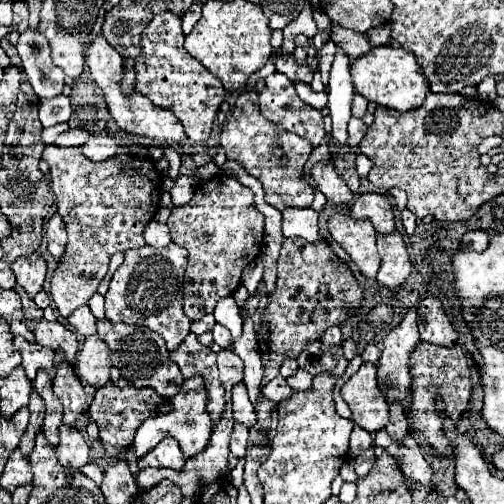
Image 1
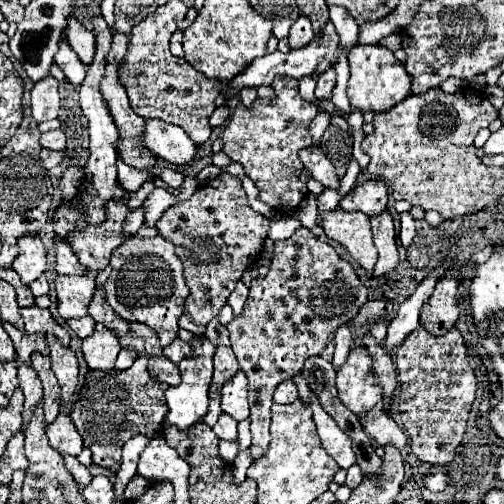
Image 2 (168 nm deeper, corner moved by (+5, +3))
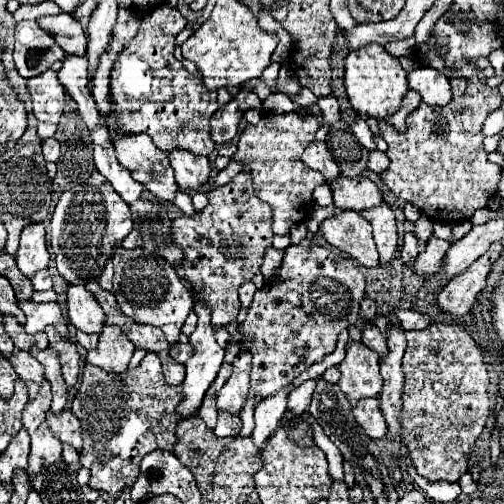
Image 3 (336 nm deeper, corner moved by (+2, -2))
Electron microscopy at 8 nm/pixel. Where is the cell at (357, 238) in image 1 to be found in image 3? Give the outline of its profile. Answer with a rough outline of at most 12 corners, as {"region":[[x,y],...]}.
{"region":[[337,211],[321,235],[363,267],[377,267],[371,225],[359,211]]}

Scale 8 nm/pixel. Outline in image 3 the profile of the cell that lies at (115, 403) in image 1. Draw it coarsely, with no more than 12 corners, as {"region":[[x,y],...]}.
{"region":[[157,353],[85,363],[71,411],[89,487],[117,499],[141,459],[173,451],[181,385]]}

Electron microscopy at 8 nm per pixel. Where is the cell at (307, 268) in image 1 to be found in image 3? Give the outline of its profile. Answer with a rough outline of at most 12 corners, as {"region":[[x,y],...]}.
{"region":[[309,239],[255,293],[251,389],[287,387],[357,323],[365,277]]}

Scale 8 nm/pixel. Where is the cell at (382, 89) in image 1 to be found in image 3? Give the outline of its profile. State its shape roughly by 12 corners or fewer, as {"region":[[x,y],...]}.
{"region":[[381,45],[345,57],[345,91],[363,117],[385,119],[409,91]]}

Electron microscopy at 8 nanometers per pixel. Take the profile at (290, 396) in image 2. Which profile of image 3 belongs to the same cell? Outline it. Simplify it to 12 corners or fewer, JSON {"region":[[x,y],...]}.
{"region":[[315,379],[305,381],[289,395],[289,411],[301,415],[311,403]]}

